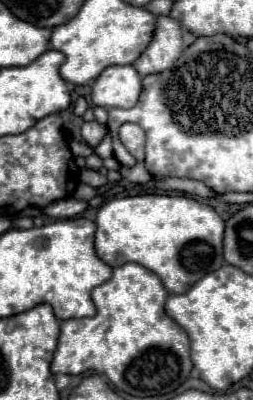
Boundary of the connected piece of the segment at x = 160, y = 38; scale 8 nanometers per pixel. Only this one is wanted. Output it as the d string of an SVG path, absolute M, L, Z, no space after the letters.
M170 16L156 18L156 30L148 48L134 62L140 76L168 70L182 54L182 28Z

